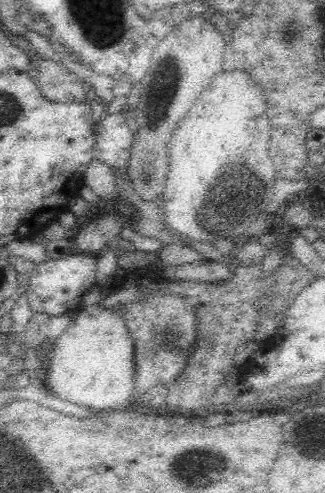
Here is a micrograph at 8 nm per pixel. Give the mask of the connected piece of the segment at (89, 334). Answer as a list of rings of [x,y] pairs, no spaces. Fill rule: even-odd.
[[[95,304],[82,306],[72,316],[72,321],[56,338],[47,353],[45,386],[50,394],[58,398],[90,408],[92,412],[104,412],[104,410],[118,410],[129,407],[129,399],[134,388],[134,341],[128,335],[128,329],[124,325],[124,319],[118,309],[96,308]]]

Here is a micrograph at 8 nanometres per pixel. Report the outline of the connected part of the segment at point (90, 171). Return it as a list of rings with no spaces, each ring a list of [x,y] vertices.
[[[93,158],[84,172],[83,184],[87,193],[93,193],[104,199],[113,199],[117,196],[116,178],[114,170]]]

